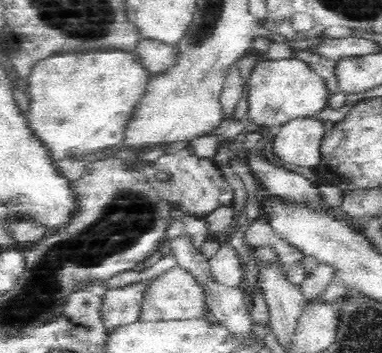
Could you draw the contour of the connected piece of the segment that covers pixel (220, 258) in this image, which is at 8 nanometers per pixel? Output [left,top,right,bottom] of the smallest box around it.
[209,241,243,286]

